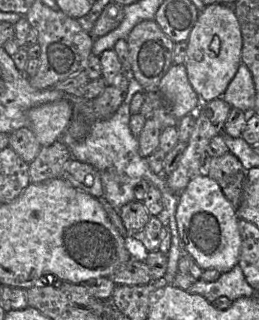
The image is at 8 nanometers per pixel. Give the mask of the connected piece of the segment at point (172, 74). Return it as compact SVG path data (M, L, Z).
M173 64L161 79L158 91L177 119L191 113L201 103L188 80L185 64Z

